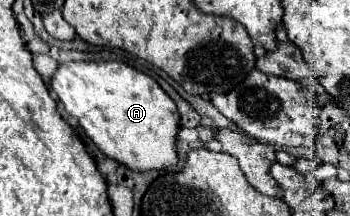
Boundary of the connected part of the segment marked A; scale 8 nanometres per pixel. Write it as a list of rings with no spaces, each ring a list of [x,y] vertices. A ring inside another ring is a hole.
[[[67,61],[57,67],[49,85],[59,97],[65,113],[83,127],[85,135],[107,157],[123,163],[133,171],[163,169],[177,163],[175,137],[179,129],[179,113],[173,99],[149,75],[129,67],[123,61]]]

